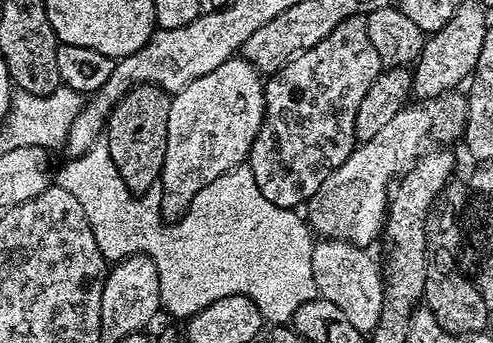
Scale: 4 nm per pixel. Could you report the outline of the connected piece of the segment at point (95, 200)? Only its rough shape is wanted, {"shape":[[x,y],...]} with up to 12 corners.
{"shape":[[107,147],[69,161],[104,259],[157,267],[165,313],[317,299],[314,233],[241,166],[179,220]]}

